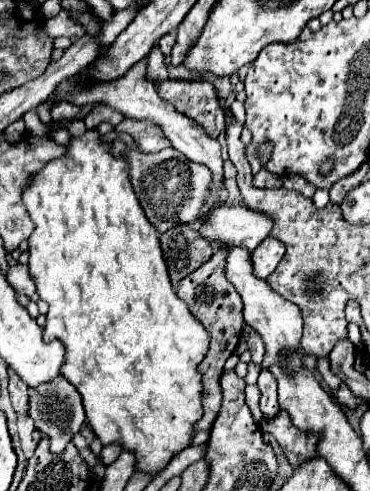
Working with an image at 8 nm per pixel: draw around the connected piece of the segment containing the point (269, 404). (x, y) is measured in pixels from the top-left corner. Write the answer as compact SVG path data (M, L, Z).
M267 368L261 370L257 386L261 390L261 412L263 412L263 418L267 422L271 422L279 414L281 408L277 404L277 382L273 380L273 374Z

